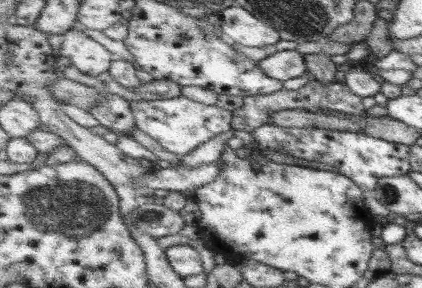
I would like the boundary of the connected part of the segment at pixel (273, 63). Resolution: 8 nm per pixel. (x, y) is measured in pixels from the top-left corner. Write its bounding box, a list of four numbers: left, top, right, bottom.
[259,50,309,81]

